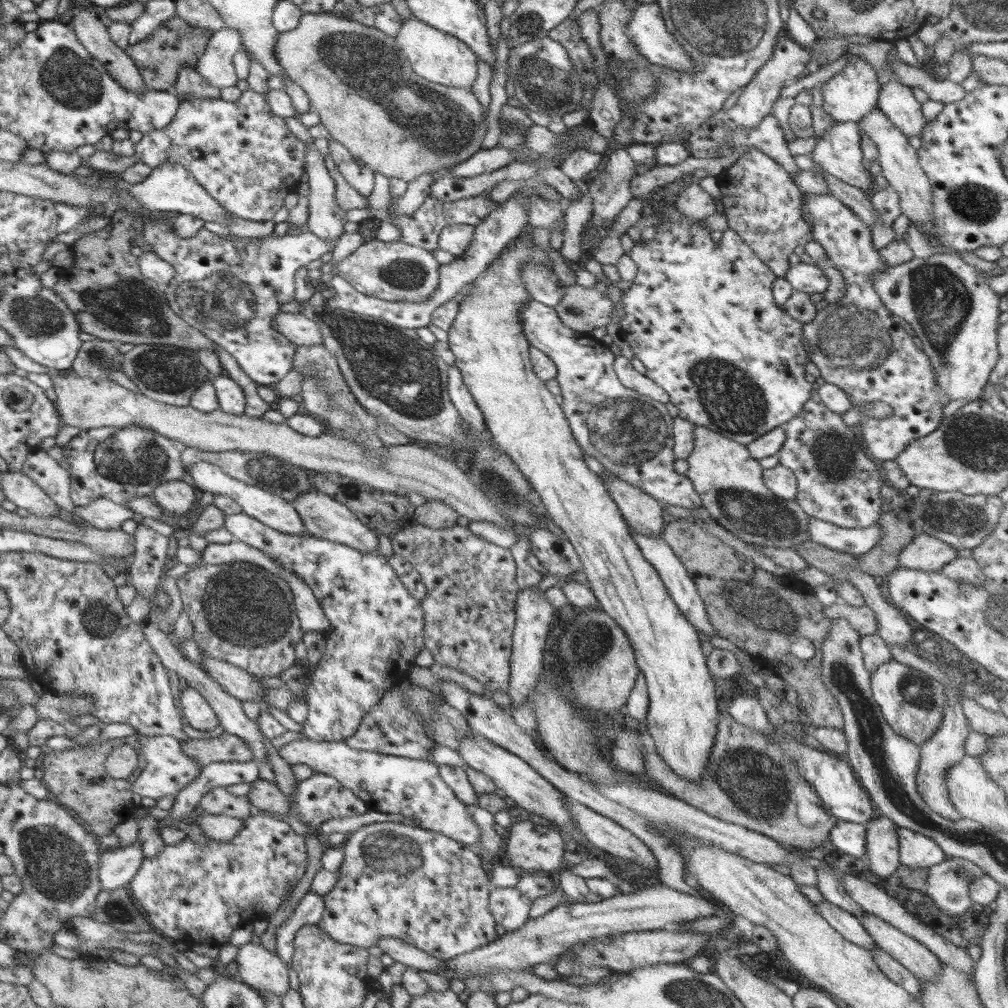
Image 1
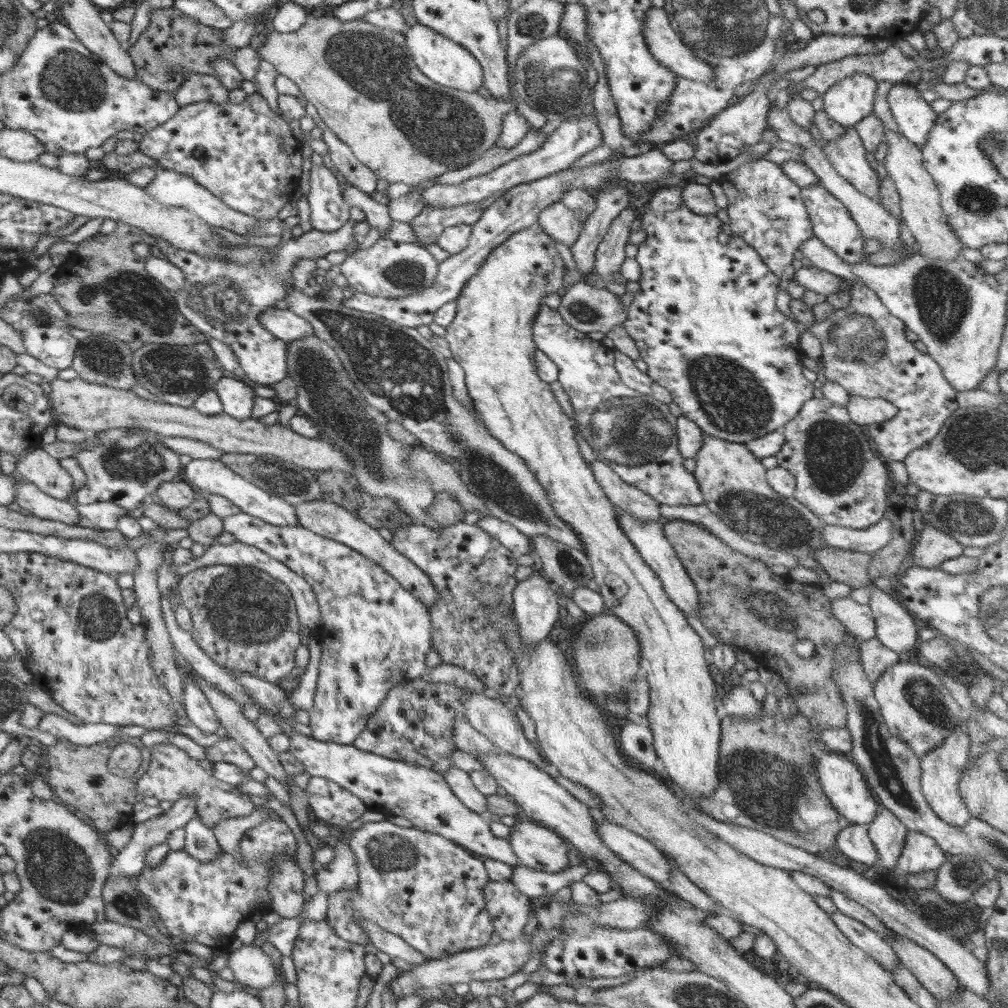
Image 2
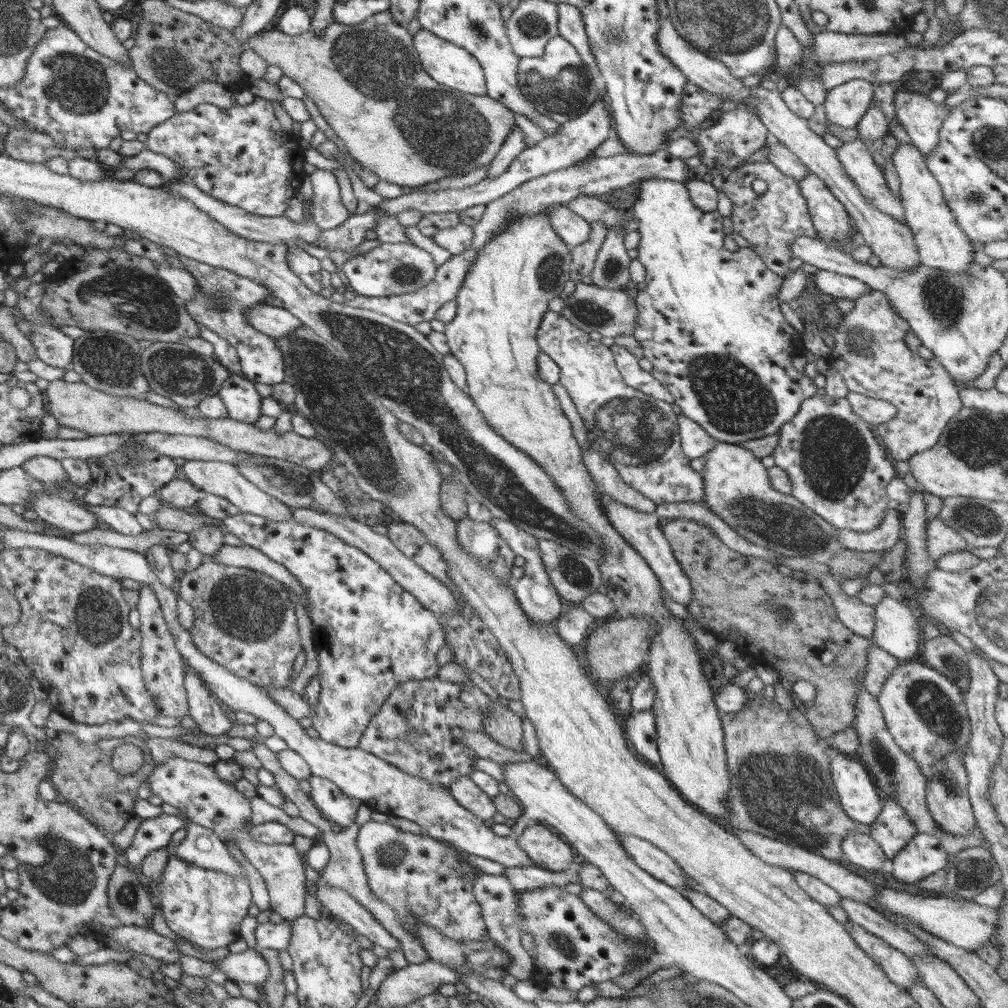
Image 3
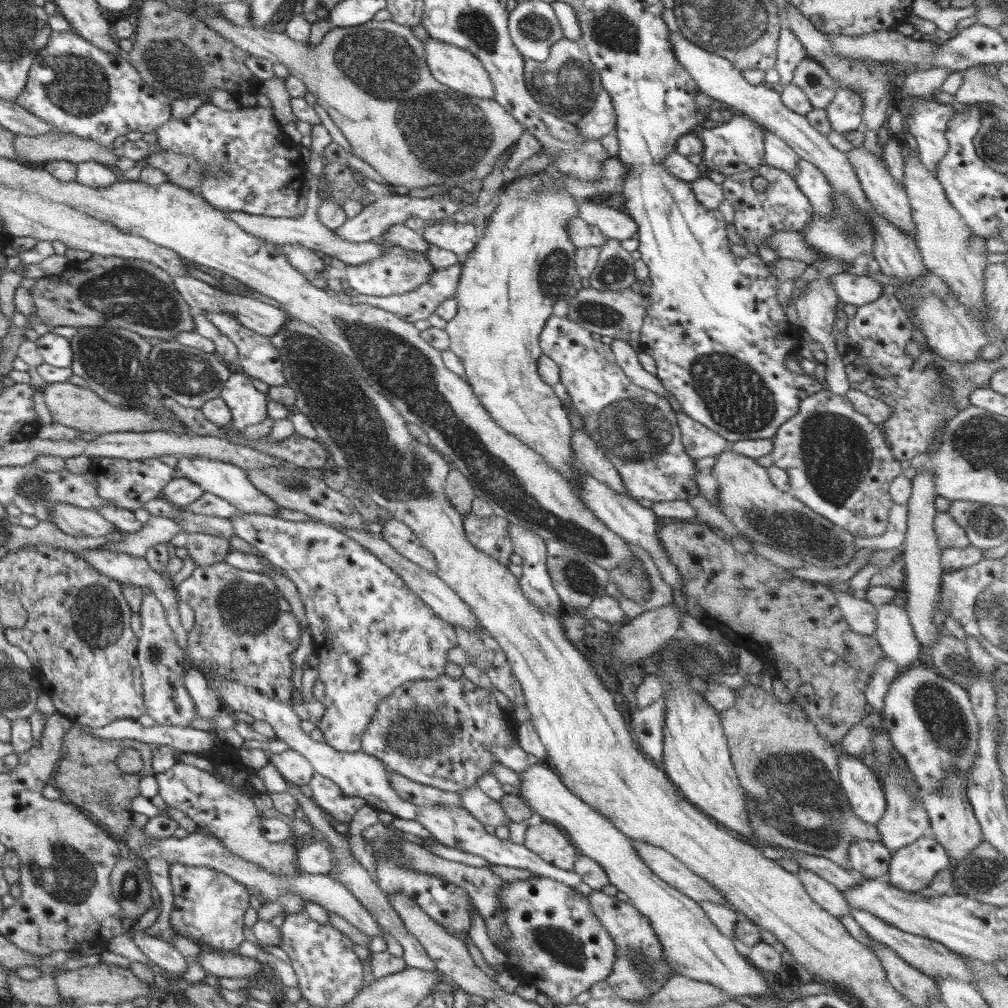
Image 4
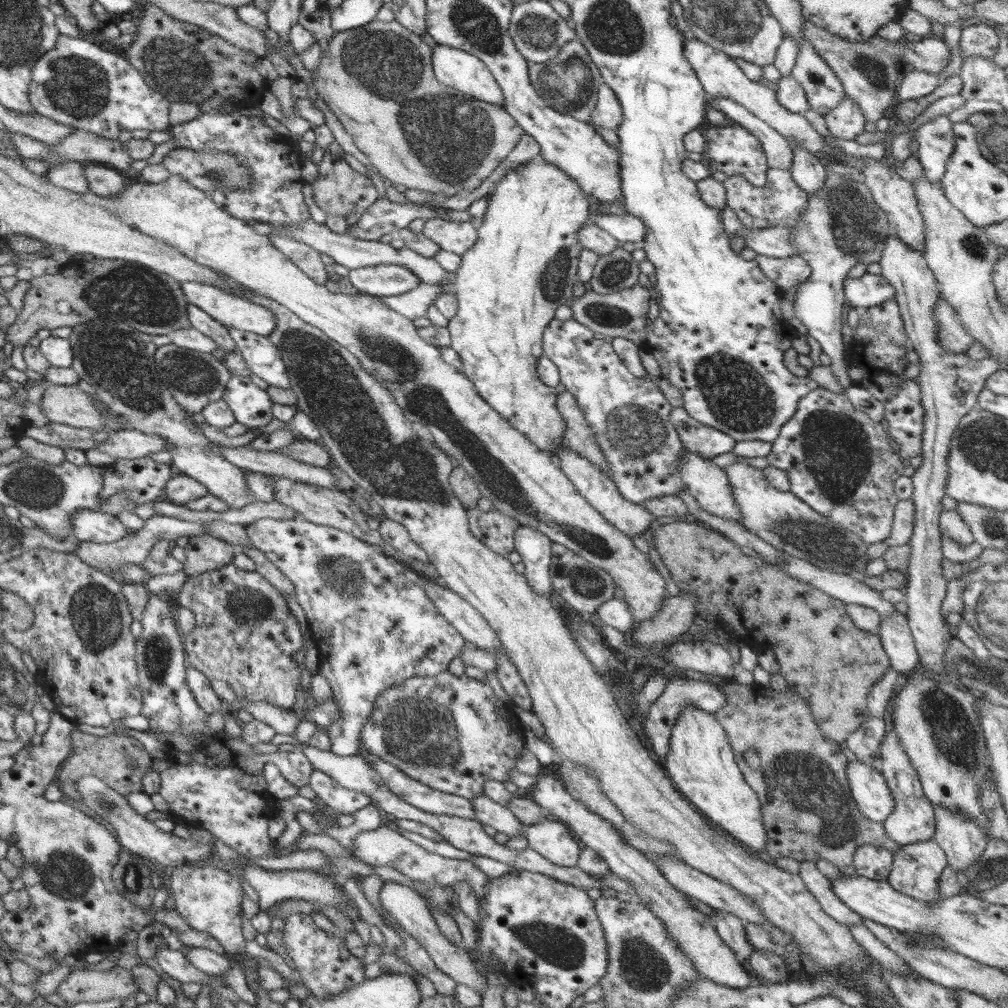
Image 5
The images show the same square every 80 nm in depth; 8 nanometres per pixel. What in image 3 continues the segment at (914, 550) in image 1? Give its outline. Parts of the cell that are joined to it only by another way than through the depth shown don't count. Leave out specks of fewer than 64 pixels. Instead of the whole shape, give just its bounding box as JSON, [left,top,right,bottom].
[926,517,969,566]

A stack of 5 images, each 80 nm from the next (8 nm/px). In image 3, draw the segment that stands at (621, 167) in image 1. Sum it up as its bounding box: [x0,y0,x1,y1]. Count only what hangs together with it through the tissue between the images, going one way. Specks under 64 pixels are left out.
[570,220,607,277]

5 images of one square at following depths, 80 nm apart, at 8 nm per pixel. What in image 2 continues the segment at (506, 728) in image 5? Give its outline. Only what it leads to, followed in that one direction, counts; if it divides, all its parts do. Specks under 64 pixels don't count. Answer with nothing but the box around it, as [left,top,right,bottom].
[352,679,473,776]

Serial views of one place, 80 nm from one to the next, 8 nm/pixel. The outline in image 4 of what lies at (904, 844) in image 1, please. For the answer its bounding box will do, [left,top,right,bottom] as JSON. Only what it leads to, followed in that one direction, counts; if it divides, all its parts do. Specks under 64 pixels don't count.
[886,835,951,893]

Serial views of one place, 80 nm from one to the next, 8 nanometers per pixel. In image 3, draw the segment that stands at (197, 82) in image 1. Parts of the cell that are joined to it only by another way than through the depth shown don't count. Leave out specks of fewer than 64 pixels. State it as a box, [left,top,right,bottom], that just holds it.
[174,80,236,114]

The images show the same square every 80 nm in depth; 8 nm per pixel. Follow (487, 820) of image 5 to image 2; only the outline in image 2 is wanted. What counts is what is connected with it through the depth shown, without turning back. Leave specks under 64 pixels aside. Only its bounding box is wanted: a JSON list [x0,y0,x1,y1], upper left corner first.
[443,767,487,816]

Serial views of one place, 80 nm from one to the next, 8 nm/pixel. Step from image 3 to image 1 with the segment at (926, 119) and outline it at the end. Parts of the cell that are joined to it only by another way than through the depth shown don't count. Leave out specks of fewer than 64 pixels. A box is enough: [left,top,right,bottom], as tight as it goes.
[878,78,927,136]

